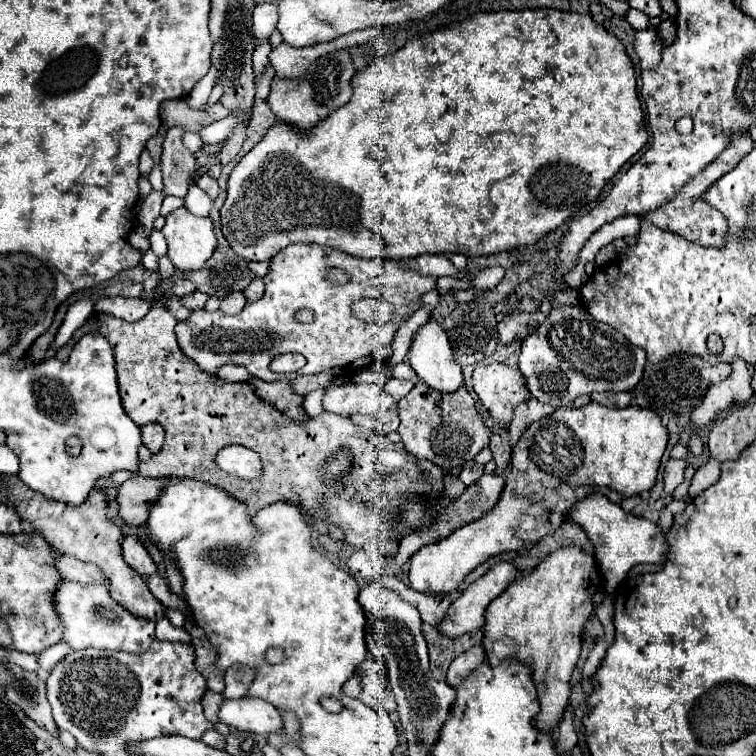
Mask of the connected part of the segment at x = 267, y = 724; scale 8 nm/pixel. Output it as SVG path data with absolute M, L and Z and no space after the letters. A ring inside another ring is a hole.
M225 699L219 709L219 721L229 725L237 731L249 731L249 733L275 733L283 727L279 711L267 701L261 699Z

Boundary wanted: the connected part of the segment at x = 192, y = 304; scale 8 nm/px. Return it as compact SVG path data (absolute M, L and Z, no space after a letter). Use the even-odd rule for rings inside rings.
M193 291L193 293L185 295L185 297L181 297L181 303L183 303L187 309L201 309L201 307L205 305L207 299L209 299L209 297L207 297L205 293L201 293L201 291Z

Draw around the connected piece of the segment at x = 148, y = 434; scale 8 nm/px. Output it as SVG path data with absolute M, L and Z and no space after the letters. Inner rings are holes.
M149 423L149 425L143 425L141 427L141 435L143 435L143 445L151 451L151 453L157 453L163 445L163 439L165 439L165 431L159 423Z

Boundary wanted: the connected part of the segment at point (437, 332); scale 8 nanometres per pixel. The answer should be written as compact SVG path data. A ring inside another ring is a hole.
M427 321L415 333L407 363L421 381L437 391L455 391L463 385L461 367L457 365L451 343L437 321Z

